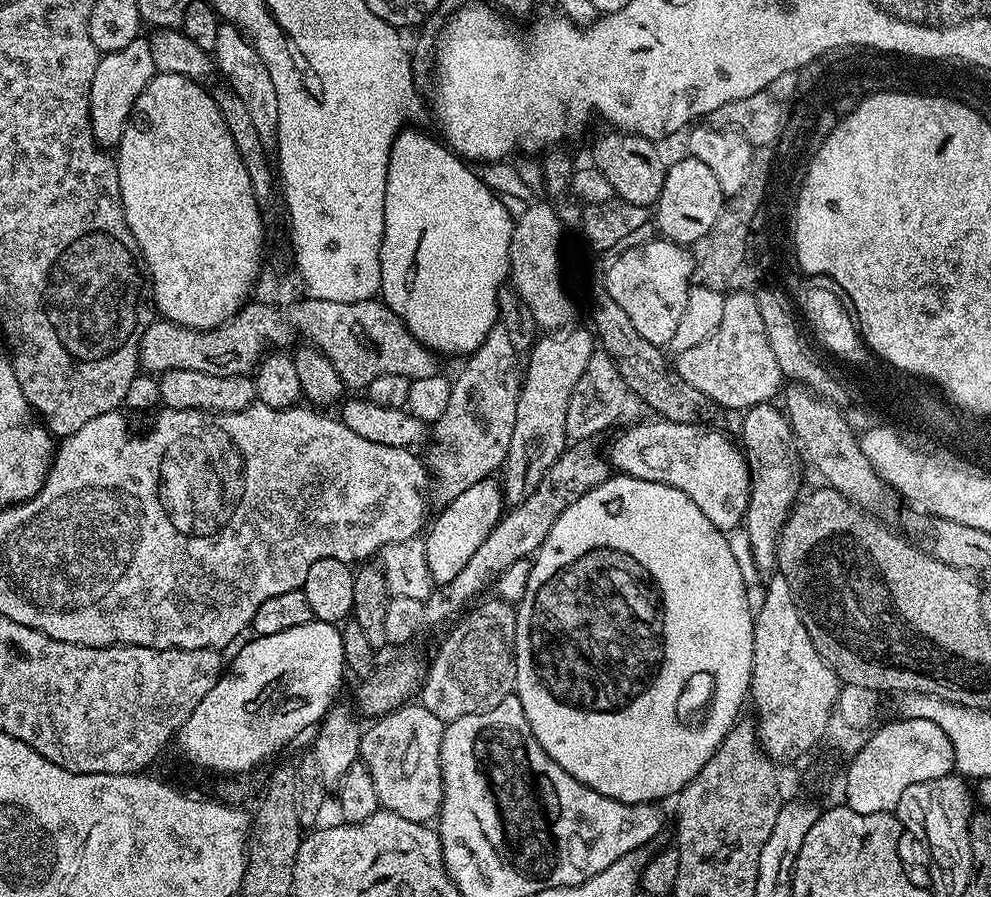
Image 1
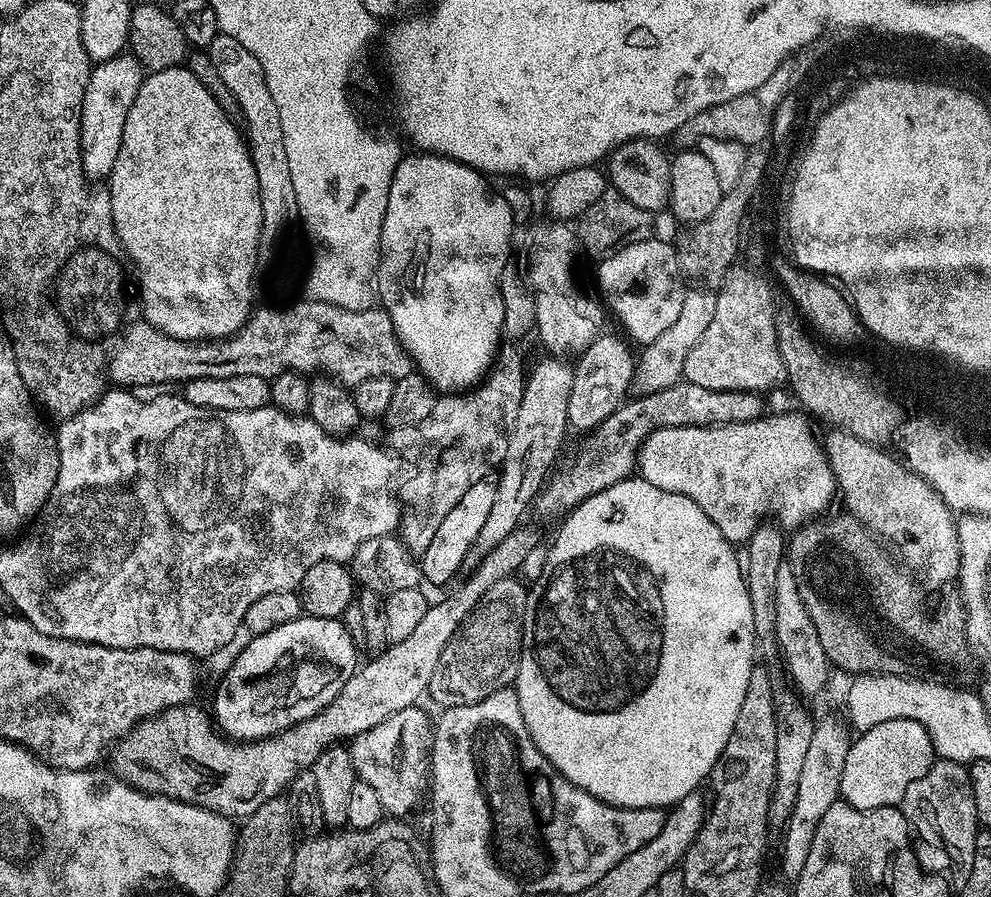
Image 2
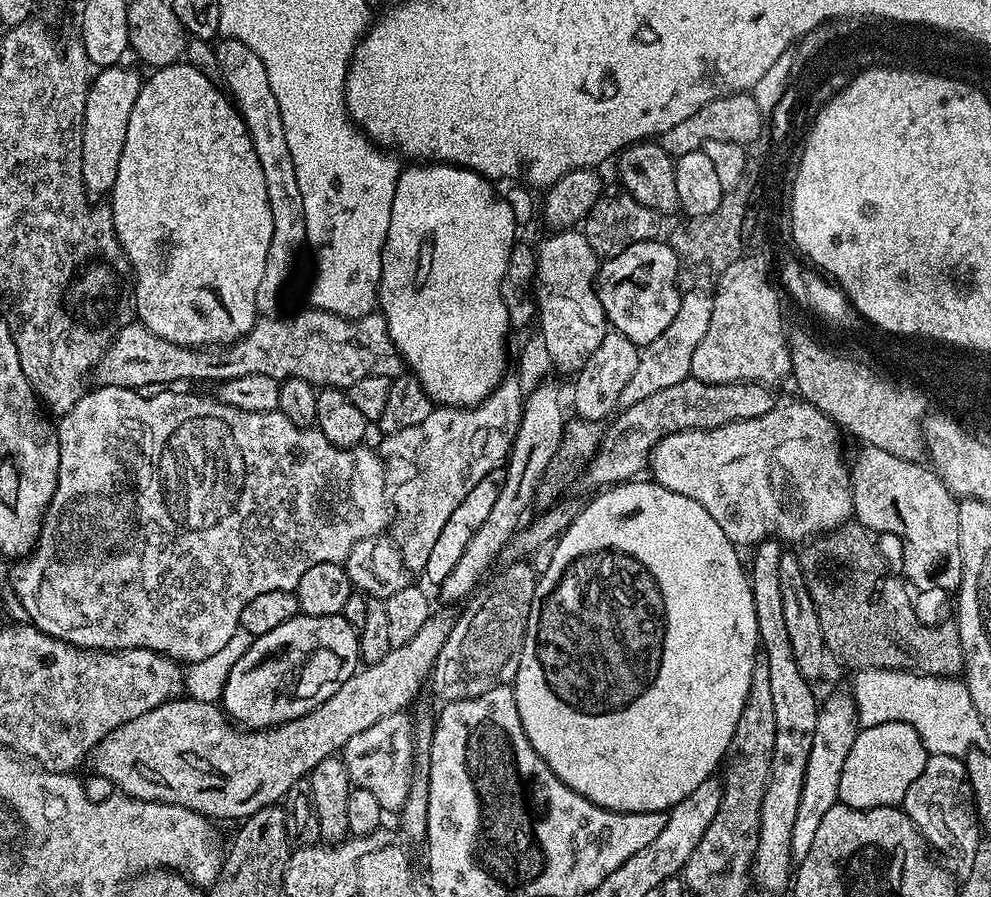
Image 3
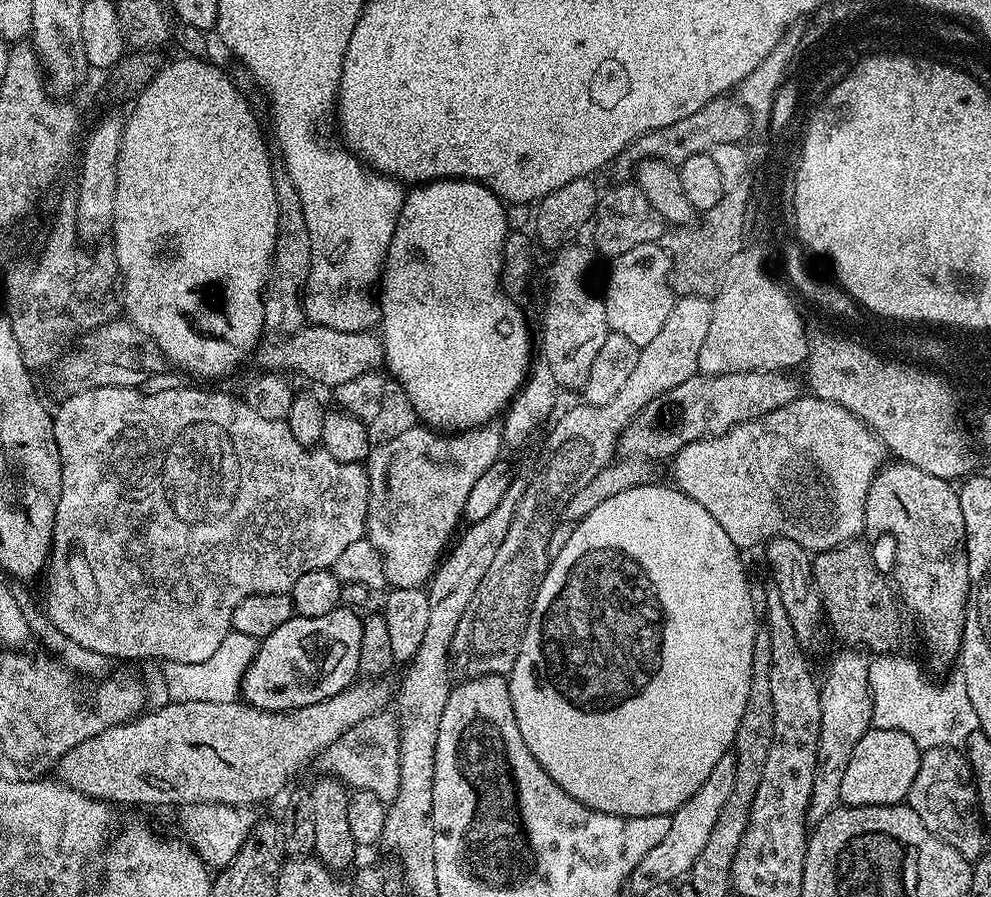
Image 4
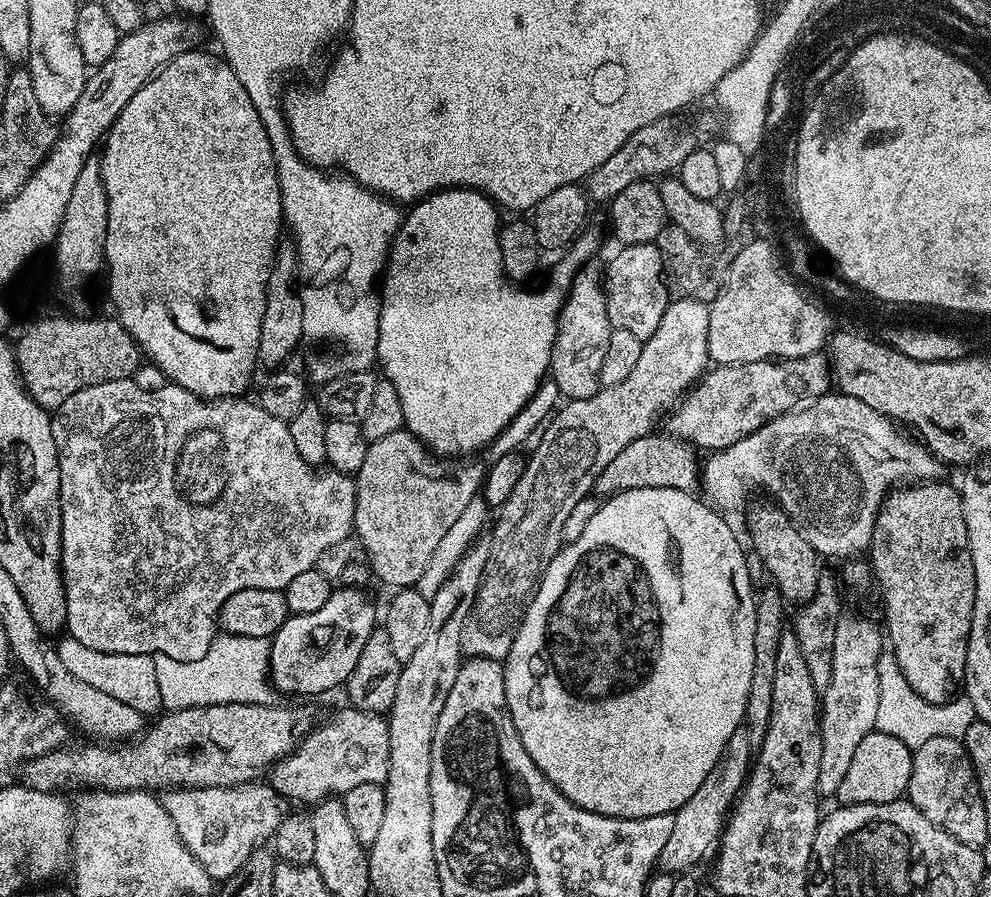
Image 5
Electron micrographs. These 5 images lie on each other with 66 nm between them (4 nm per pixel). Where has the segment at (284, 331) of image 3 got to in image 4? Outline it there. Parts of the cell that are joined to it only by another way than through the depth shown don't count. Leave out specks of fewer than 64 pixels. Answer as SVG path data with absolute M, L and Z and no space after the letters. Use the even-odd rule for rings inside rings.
M117 318L85 335L80 349L61 366L64 392L85 392L99 388L140 388L151 376L165 371L166 361L158 346L143 336L127 319ZM308 324L297 332L291 332L289 336L261 339L254 353L255 359L261 364L261 369L288 374L297 372L316 384L325 384L328 390L334 390L342 382L358 378L358 374L377 371L384 364L384 342L372 330L343 332L330 330L330 326Z

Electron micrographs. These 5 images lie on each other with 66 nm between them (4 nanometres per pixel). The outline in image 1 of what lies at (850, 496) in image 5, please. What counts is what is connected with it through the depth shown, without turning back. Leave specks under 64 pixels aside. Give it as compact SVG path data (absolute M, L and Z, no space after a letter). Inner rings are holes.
M652 418L649 424L636 424L626 429L613 442L606 456L617 473L682 490L682 494L686 494L686 498L690 498L690 502L694 502L694 506L698 506L698 510L725 534L739 529L744 523L750 495L748 458L739 443L731 444L712 426L675 424Z

